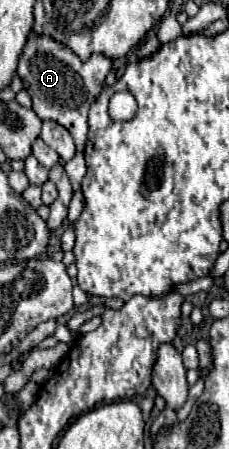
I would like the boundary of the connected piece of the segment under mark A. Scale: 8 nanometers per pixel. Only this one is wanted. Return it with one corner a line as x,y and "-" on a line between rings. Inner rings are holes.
47,36
29,38
19,58
17,76
23,80
25,90
33,98
33,110
41,120
53,120
65,126
77,146
77,152
83,152
87,142
87,112
95,102
99,92
105,86
105,78
111,72
111,60
105,56
91,56
87,62
81,62
69,48
57,44

